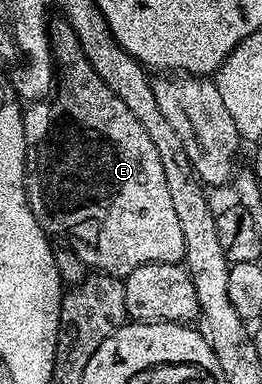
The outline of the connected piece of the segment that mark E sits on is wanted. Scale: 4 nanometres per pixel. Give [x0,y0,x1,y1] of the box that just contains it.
[23,19,186,278]

